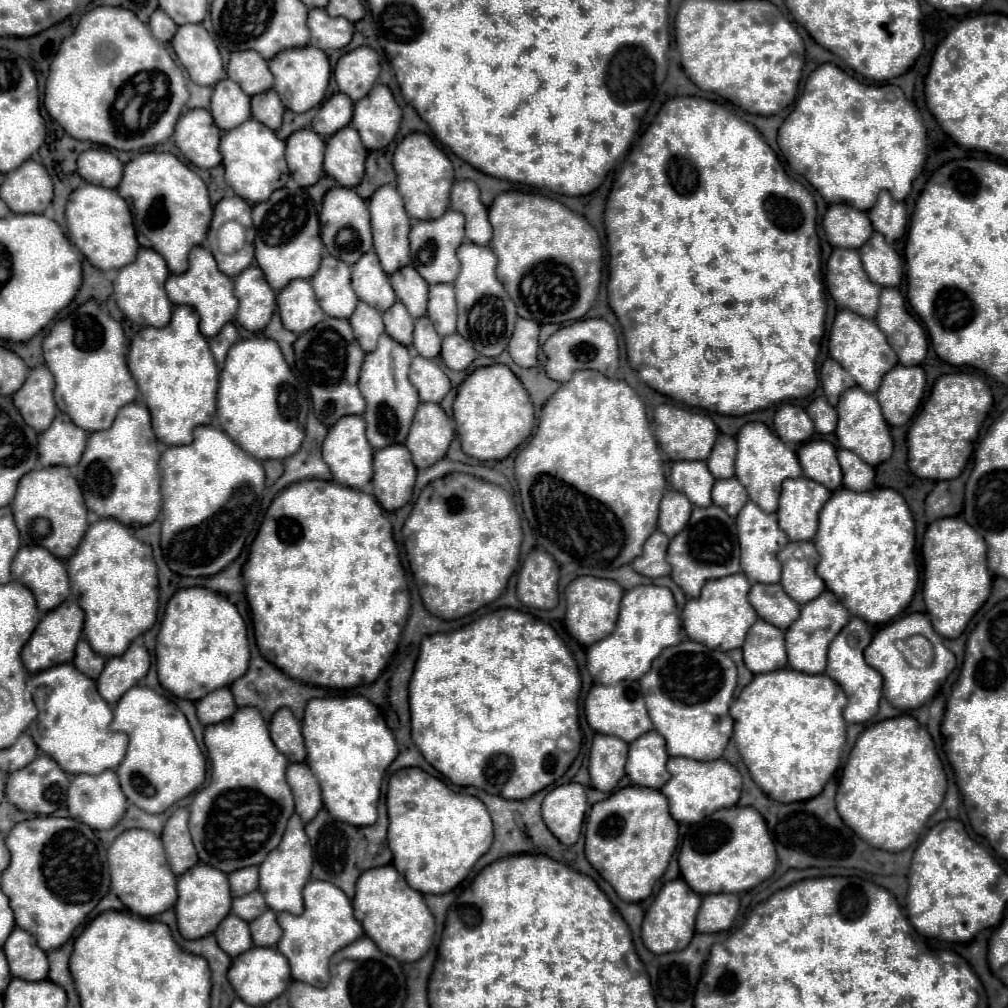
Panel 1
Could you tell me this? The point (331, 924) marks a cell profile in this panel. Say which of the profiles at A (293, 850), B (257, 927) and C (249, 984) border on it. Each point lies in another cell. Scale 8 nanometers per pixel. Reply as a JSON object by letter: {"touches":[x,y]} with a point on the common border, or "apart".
{"A":{"touches":[303,902]},"B":{"touches":[281,929]},"C":{"touches":[287,960]}}

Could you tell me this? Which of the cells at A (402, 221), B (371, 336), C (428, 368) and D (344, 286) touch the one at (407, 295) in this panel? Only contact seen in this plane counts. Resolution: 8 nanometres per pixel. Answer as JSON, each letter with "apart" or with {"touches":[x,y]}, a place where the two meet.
{"A":{"touches":[399,269]},"B":"apart","C":"apart","D":"apart"}

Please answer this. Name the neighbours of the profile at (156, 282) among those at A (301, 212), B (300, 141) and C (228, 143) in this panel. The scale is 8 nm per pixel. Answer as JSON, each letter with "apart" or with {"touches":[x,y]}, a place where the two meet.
{"A":"apart","B":"apart","C":"apart"}

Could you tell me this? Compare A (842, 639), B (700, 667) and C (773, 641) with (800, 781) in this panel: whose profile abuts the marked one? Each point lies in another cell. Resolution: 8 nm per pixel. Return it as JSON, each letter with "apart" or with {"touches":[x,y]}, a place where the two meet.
{"A":{"touches":[844,693]},"B":{"touches":[731,718]},"C":{"touches":[770,671]}}

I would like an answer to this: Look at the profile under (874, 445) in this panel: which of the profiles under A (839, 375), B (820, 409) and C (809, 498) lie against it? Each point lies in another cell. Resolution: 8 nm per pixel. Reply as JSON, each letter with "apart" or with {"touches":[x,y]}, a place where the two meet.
{"A":{"touches":[843,392]},"B":{"touches":[837,419]},"C":"apart"}

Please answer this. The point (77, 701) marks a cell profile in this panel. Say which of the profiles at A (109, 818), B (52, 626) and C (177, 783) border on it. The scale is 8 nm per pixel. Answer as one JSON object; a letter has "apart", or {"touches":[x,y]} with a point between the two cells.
{"A":{"touches":[91,773]},"B":{"touches":[50,667]},"C":{"touches":[123,757]}}

